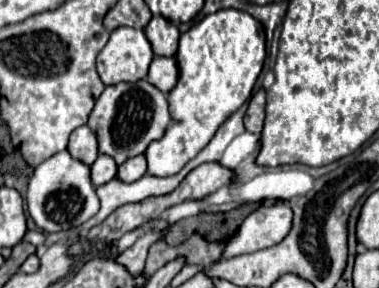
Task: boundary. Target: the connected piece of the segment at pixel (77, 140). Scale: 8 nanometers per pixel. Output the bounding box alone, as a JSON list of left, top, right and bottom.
[67,126,97,166]

